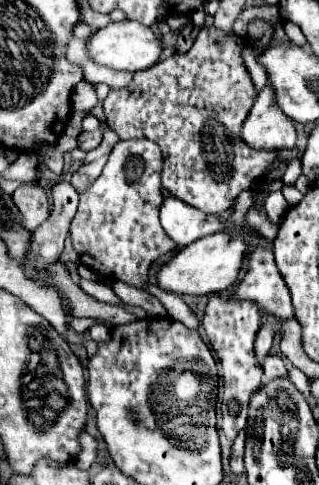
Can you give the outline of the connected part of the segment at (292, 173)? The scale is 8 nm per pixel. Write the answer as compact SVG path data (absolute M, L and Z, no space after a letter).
M294 156L288 164L286 164L286 172L284 172L284 176L282 176L282 180L284 180L284 184L286 186L292 186L294 184L294 180L300 176L300 158L298 156Z

